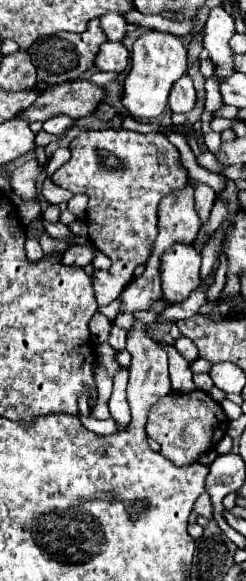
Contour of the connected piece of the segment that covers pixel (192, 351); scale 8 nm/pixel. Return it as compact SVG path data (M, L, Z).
M181 336L177 342L175 342L175 348L179 350L179 354L191 364L193 360L197 360L199 358L199 354L197 354L197 346L193 344L193 340L189 340L189 338L185 338L185 336Z

